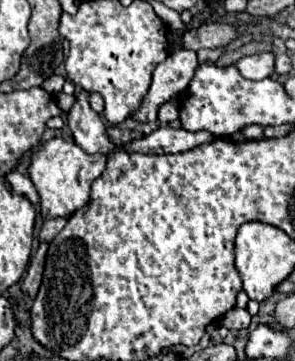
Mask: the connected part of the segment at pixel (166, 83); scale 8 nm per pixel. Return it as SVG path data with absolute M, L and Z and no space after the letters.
M187 48L171 52L167 60L161 62L153 72L147 98L141 102L139 110L133 110L131 118L137 122L157 122L159 108L189 86L197 66L197 52Z

